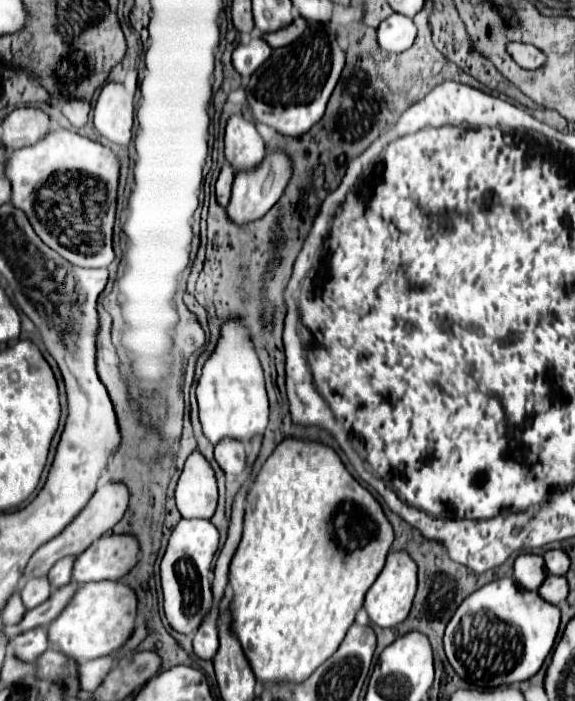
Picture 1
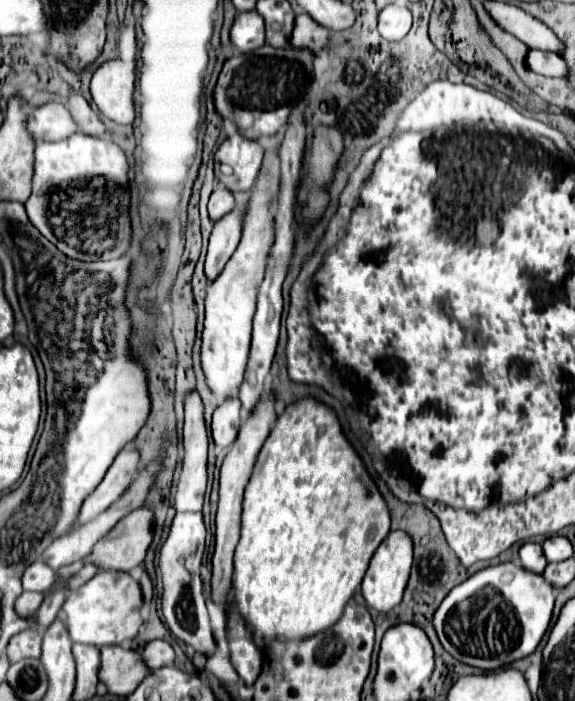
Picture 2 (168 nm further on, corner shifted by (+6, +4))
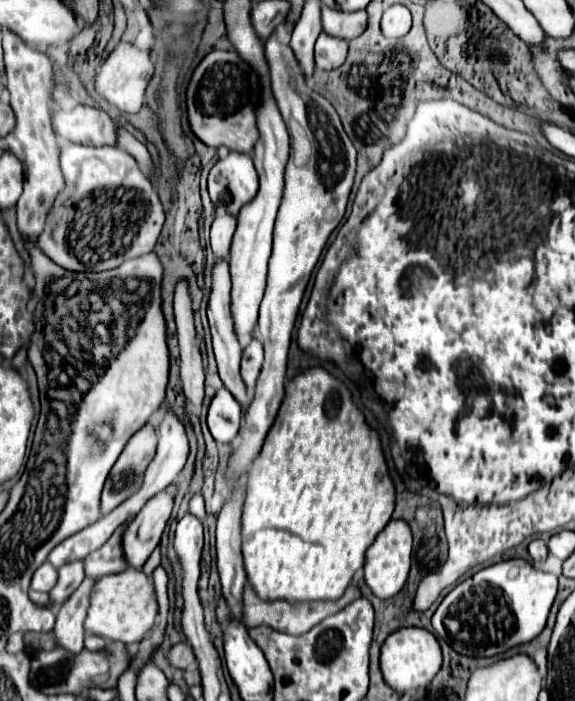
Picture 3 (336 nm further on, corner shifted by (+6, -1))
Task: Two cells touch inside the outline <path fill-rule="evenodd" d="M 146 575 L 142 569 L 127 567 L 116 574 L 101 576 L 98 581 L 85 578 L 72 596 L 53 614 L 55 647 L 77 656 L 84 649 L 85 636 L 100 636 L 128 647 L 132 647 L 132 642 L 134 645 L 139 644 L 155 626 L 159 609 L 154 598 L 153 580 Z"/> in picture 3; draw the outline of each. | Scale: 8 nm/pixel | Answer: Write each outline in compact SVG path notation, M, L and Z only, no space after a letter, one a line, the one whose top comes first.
M129 568L101 576L89 594L89 605L84 619L84 635L100 636L107 641L121 642L132 647L147 637L147 633L155 626L158 614L158 603L154 598L152 579L142 569Z
M85 578L72 596L53 614L55 623L52 634L55 647L64 649L70 655L77 656L84 649L83 623L89 605L89 594L96 581Z

